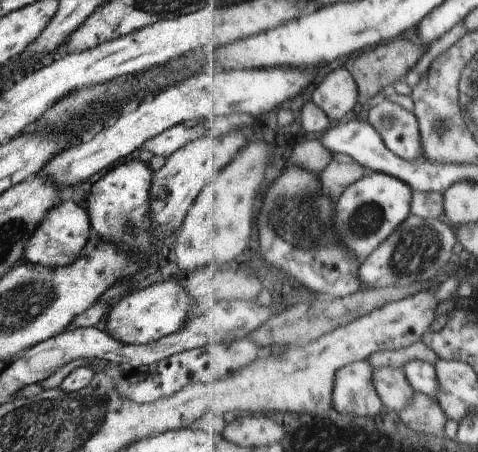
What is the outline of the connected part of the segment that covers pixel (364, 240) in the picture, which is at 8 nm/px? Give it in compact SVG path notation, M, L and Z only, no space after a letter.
M374 173L349 186L336 208L343 246L362 261L369 259L411 217L414 192L406 181L386 173Z

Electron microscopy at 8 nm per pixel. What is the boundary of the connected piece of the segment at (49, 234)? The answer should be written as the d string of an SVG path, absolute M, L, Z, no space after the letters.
M70 198L60 201L41 218L36 230L25 242L23 259L30 263L44 265L48 270L58 266L66 266L76 260L82 247L90 239L90 221L88 213L76 205Z

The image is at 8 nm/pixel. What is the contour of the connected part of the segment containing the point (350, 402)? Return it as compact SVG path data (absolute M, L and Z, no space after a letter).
M358 361L345 366L335 378L336 408L342 414L357 416L376 416L384 410L382 400L374 384L375 368L370 361Z

